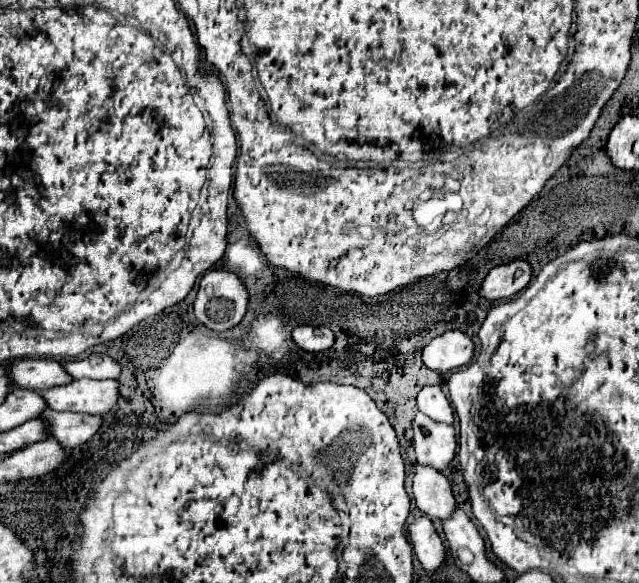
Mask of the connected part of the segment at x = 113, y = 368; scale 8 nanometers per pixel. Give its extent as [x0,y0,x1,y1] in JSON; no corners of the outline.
[64,355,122,379]

